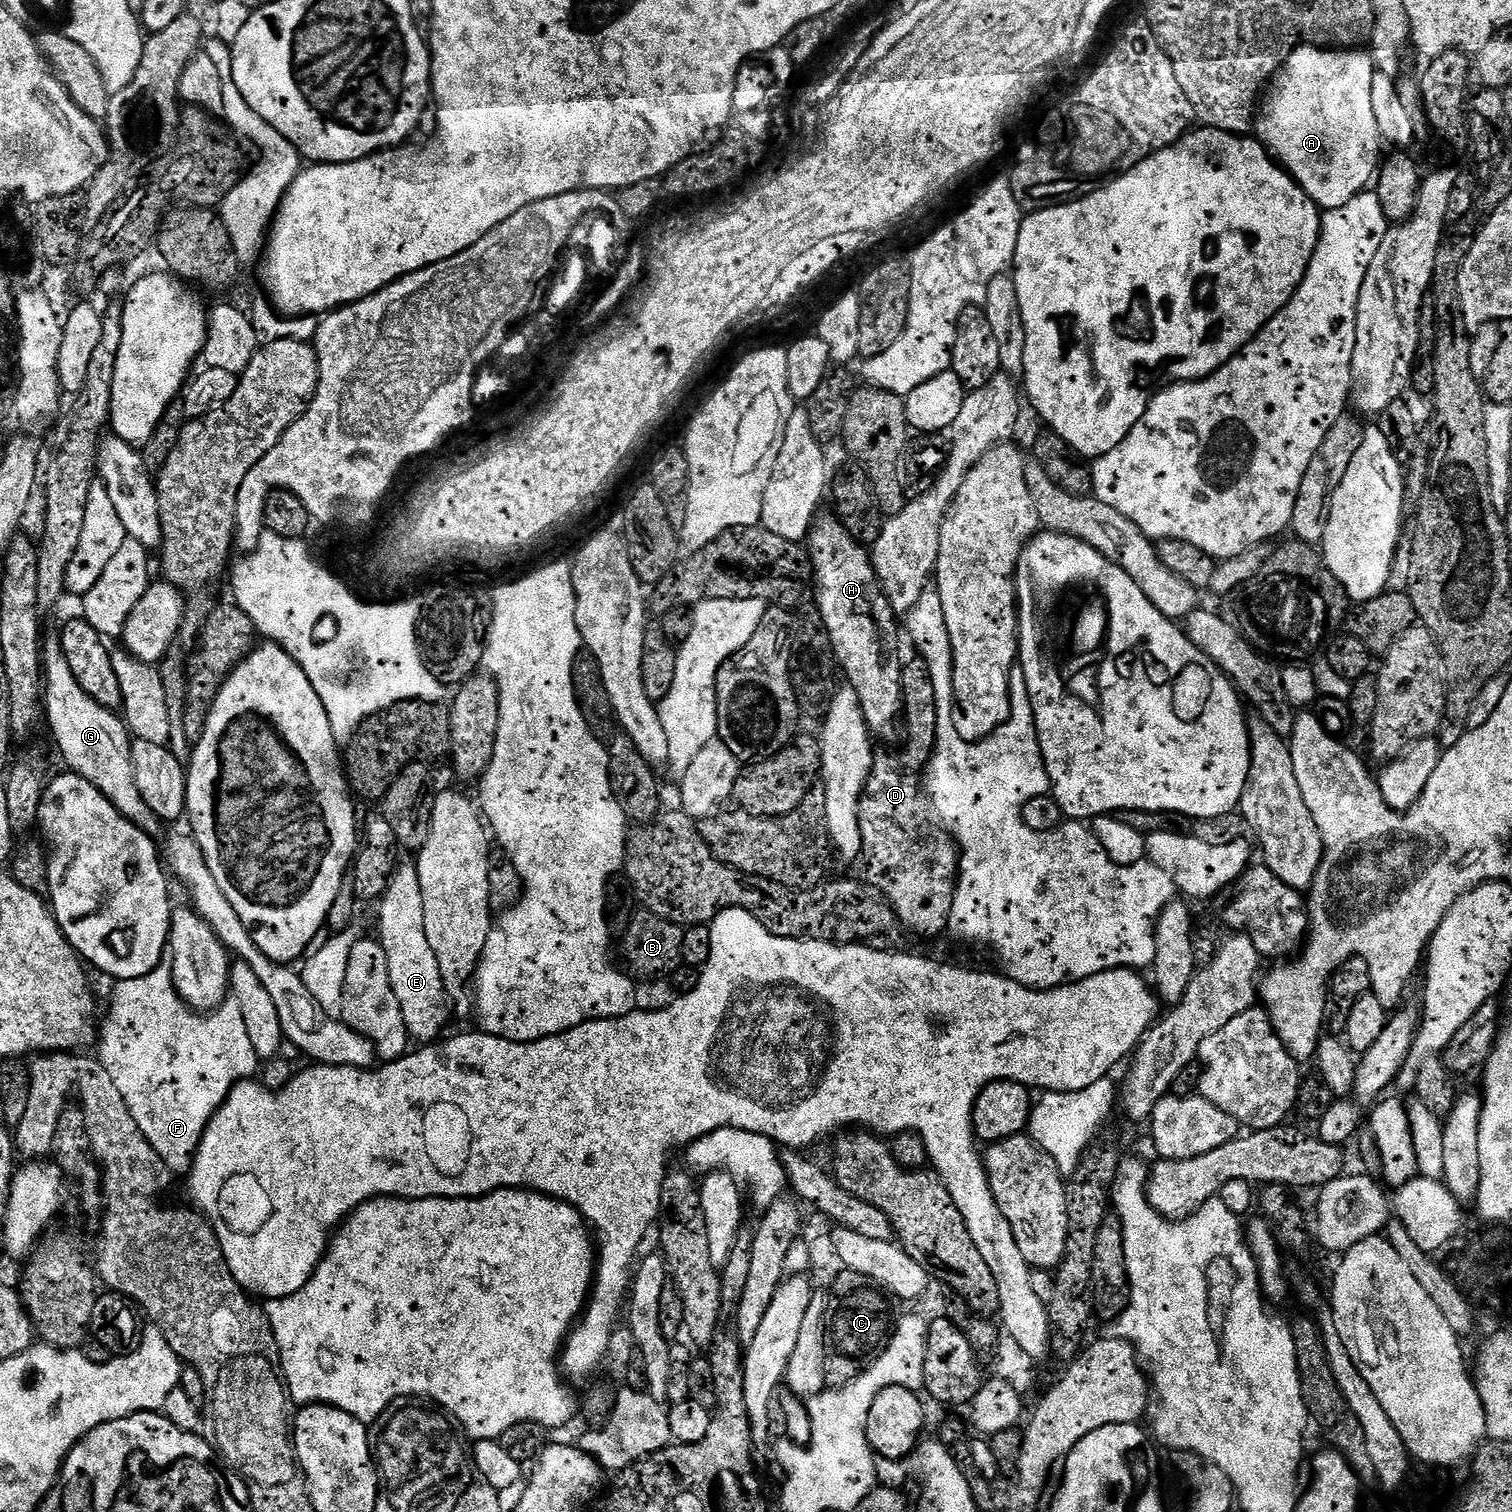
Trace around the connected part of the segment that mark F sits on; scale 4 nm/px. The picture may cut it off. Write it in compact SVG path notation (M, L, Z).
M168 958L161 960L150 974L119 981L115 987L108 1017L105 1020L103 1017L98 1032L98 1059L110 1078L114 1078L114 1086L118 1086L122 1098L126 1098L130 1114L134 1114L134 1122L138 1122L138 1130L146 1134L162 1162L166 1162L173 1174L187 1173L200 1151L206 1126L226 1102L232 1087L257 1075L258 1061L246 1031L246 1022L242 1022L242 1010L238 1010L236 1000L229 998L207 1015L193 1012L176 992L172 961Z

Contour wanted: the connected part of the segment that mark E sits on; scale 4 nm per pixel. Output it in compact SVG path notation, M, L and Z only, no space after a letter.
M401 863L392 873L392 881L379 901L380 907L380 945L386 950L386 962L390 966L390 986L394 986L394 994L398 998L398 1006L402 1006L402 1018L406 1018L406 1030L409 1037L416 1042L436 1042L445 1035L444 1027L448 1019L453 1019L452 1002L442 982L442 970L438 970L438 958L434 958L434 950L430 950L430 941L426 939L424 925L424 907L422 906L422 886L418 878L415 863Z

